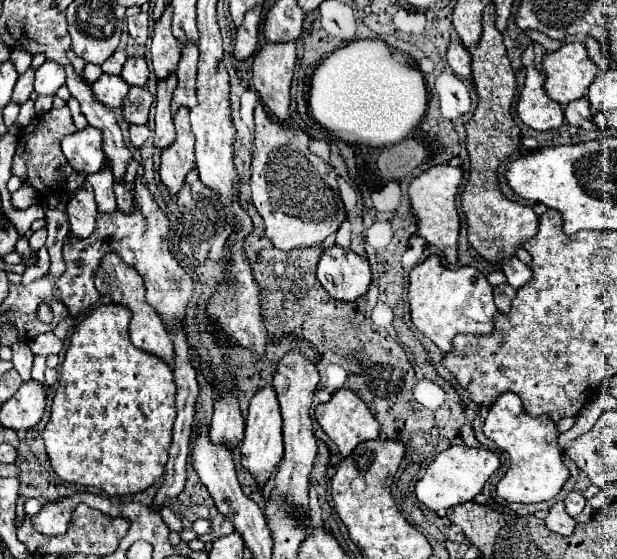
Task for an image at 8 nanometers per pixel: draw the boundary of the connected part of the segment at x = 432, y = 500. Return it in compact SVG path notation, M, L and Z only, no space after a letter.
M451 445L449 449L441 451L435 461L427 467L425 475L415 483L415 495L419 503L423 503L427 509L439 513L447 511L453 505L471 501L485 485L491 473L495 473L499 467L499 457L485 449L473 449L465 445Z

